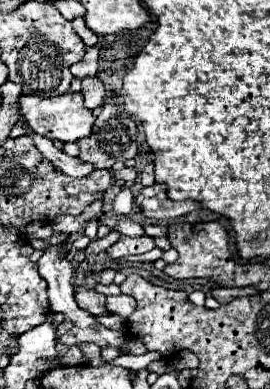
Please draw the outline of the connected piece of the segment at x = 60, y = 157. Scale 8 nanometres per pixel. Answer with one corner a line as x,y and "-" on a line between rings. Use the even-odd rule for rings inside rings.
22,118
16,122
16,126
24,130
24,136
30,136
30,138
34,140
34,146
42,152
42,156
46,156
46,158
54,164
54,168
56,168
56,170
60,170
60,172
64,172
64,174
68,174
68,176
72,176
72,178
88,176
88,174
94,170
90,164
86,166
84,162
80,162
80,160
76,160
76,158
70,158
68,154
64,154
62,150
58,150
58,148
56,148
48,138
44,138
44,136
40,136
40,134
30,132
28,124
24,124
24,120
22,120

